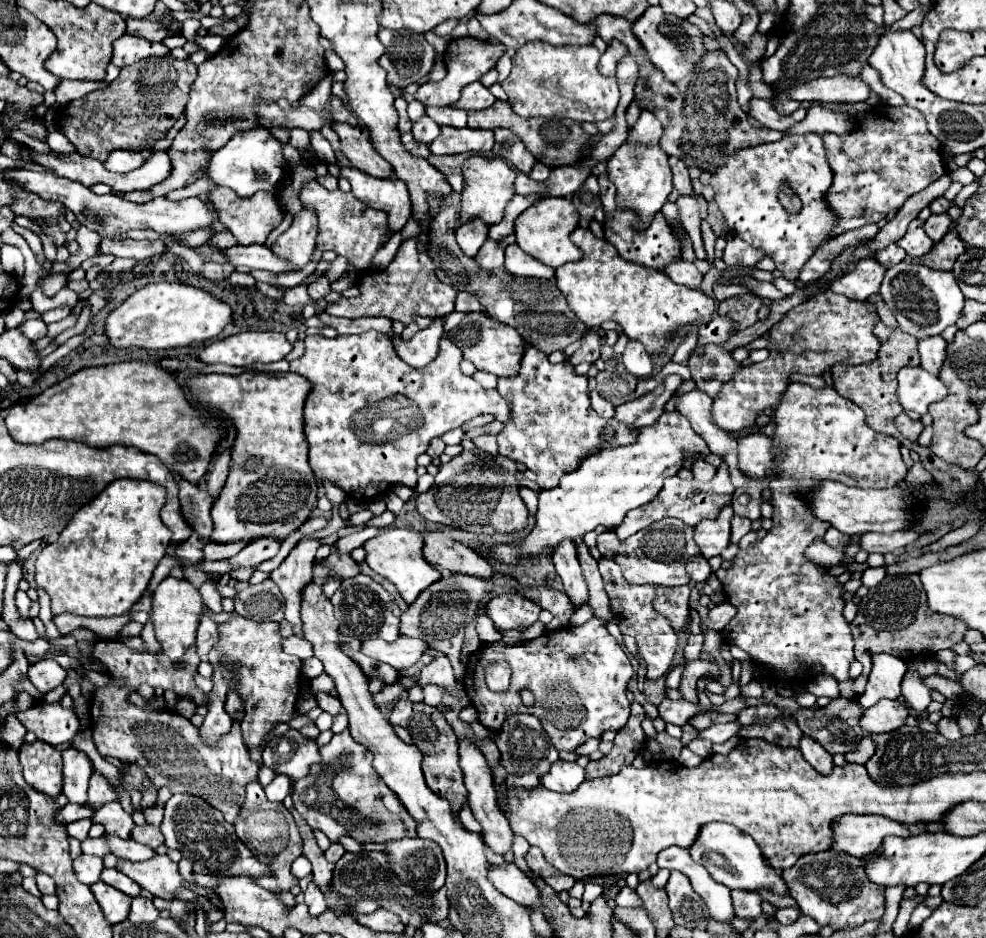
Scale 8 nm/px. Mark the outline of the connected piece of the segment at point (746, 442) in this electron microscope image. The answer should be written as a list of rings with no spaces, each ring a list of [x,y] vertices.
[[[749,434],[739,438],[739,470],[749,478],[763,478],[765,468],[775,460],[771,454],[771,438],[763,434]]]

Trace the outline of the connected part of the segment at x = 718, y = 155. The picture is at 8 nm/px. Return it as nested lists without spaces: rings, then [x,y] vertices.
[[[603,14],[593,20],[597,26],[597,34],[609,44],[613,38],[623,42],[631,56],[639,64],[639,78],[635,84],[635,102],[641,110],[653,112],[659,122],[663,124],[663,136],[659,140],[659,146],[669,156],[679,156],[687,166],[697,166],[701,170],[709,170],[711,174],[719,168],[719,164],[725,162],[725,158],[747,146],[757,146],[765,142],[777,142],[783,138],[781,132],[767,130],[767,128],[755,128],[749,124],[749,116],[739,108],[737,104],[737,68],[729,62],[729,58],[721,52],[707,52],[699,62],[697,70],[685,76],[679,84],[673,86],[673,82],[665,80],[663,72],[651,66],[643,52],[643,44],[637,40],[637,36],[631,30],[631,22],[619,16]]]

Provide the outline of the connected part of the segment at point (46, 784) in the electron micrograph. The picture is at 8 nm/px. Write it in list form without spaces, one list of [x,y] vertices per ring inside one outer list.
[[[43,740],[23,744],[19,760],[27,784],[51,796],[59,796],[63,792],[63,760],[55,746]]]

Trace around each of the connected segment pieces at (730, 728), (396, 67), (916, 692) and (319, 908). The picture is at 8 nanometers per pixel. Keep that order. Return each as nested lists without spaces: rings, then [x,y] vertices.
[[[737,720],[735,722],[729,722],[729,724],[713,724],[711,728],[699,732],[699,738],[711,740],[711,742],[727,742],[729,738],[737,736],[737,732],[741,728],[743,728],[743,724],[739,724]]]
[[[381,28],[379,40],[385,46],[385,54],[379,64],[387,70],[389,84],[405,88],[429,74],[435,60],[435,50],[423,34]]]
[[[909,664],[909,674],[905,676],[905,680],[903,680],[903,696],[905,696],[905,700],[909,702],[909,706],[917,712],[917,714],[921,714],[927,706],[929,706],[929,702],[931,702],[931,692],[929,692],[929,688],[919,680],[919,674],[915,672],[915,668]]]
[[[309,882],[307,890],[303,892],[305,894],[305,904],[309,906],[311,914],[323,914],[327,910],[327,904],[325,904],[325,898],[323,898],[323,892],[319,890],[319,886],[315,882]]]

